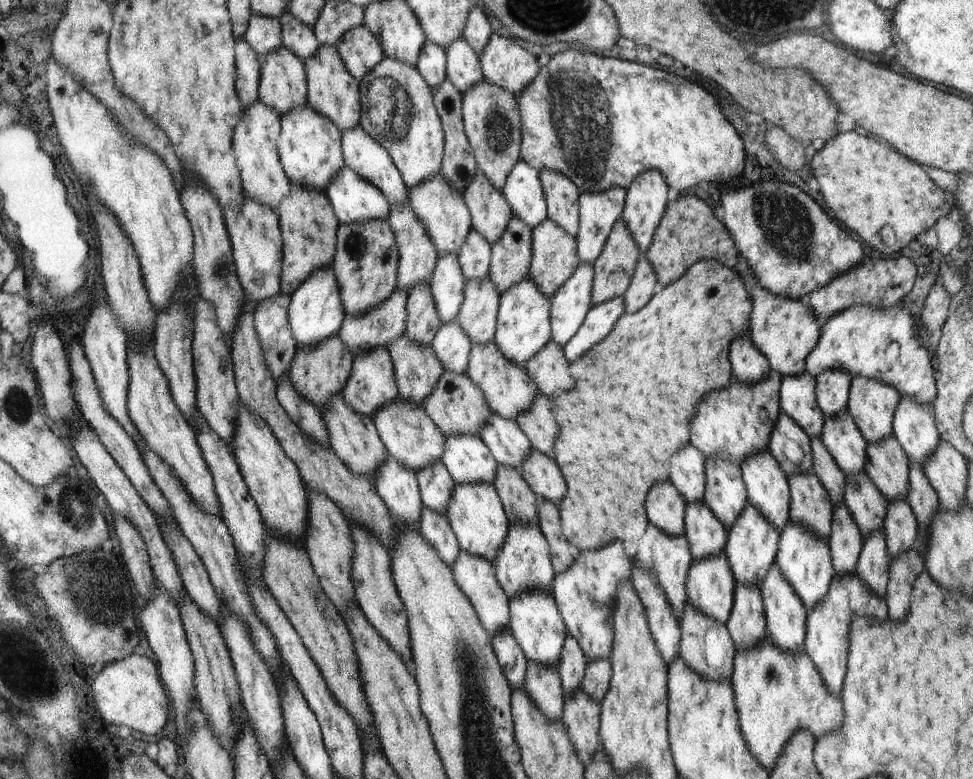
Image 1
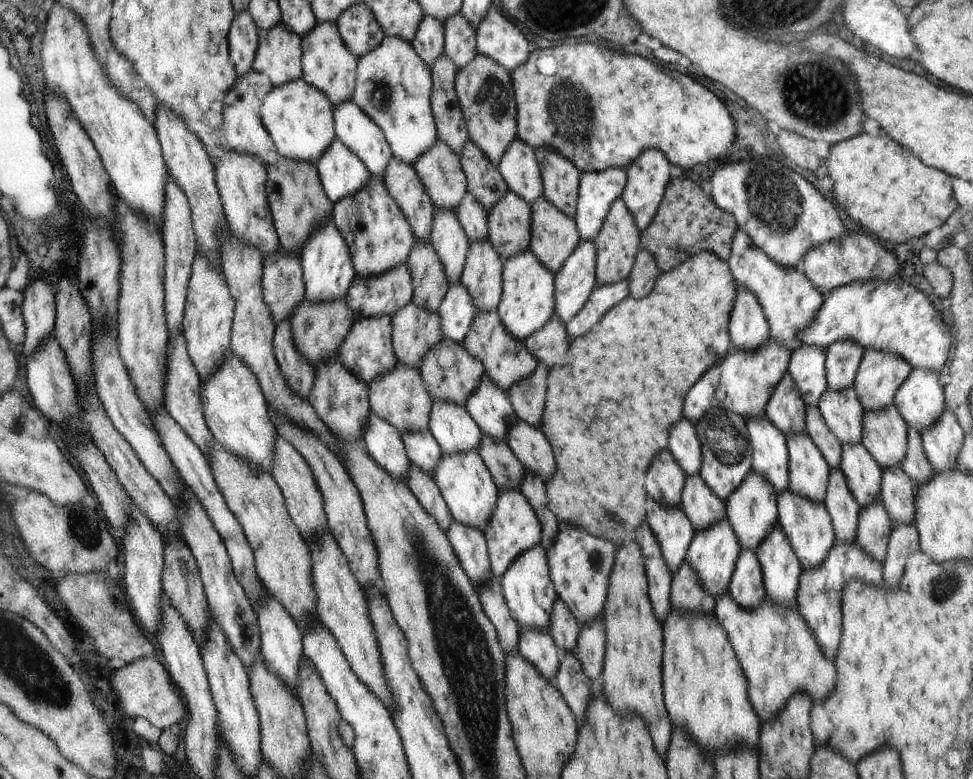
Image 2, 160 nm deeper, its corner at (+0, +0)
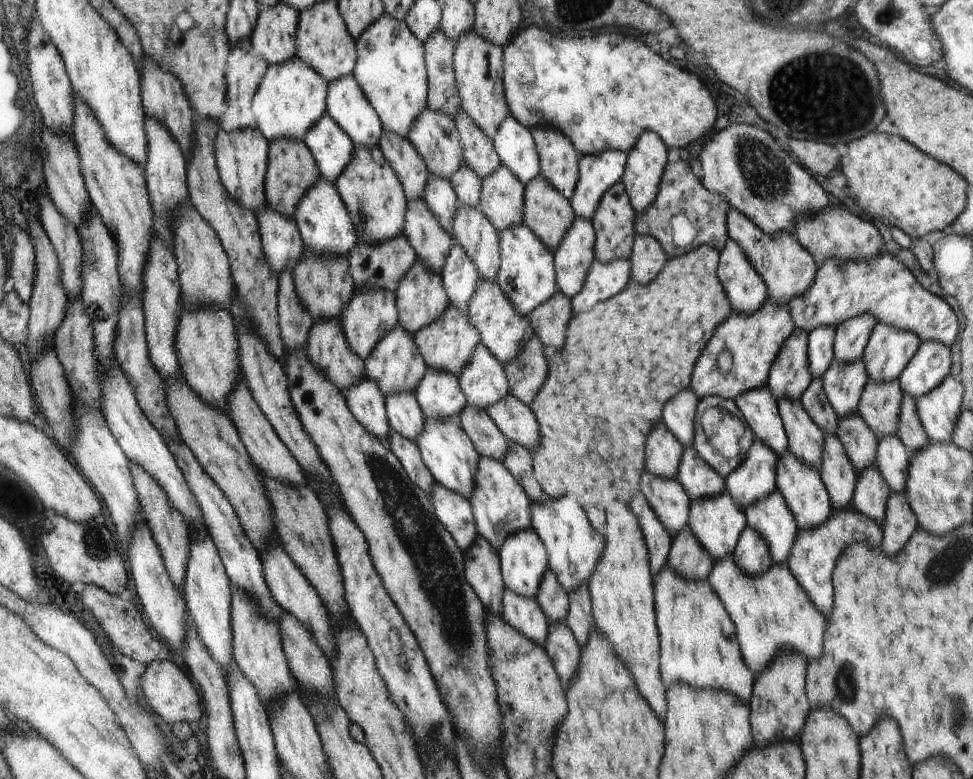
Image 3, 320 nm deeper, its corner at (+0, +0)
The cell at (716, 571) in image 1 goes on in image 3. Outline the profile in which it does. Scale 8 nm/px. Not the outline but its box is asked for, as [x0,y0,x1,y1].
[687,488,747,562]

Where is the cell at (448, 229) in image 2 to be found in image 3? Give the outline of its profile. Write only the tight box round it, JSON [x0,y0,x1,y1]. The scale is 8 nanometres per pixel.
[423,173,459,232]

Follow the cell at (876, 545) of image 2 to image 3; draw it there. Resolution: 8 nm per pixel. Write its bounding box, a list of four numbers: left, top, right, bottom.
[851,464,889,528]

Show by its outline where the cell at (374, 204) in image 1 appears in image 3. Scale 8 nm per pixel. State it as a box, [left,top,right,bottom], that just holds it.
[304,114,354,184]

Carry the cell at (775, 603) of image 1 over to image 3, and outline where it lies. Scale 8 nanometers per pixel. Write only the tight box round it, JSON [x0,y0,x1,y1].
[743,489,799,564]

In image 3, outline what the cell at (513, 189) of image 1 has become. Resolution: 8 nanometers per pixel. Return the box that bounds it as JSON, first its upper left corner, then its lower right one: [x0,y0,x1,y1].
[493,114,538,186]

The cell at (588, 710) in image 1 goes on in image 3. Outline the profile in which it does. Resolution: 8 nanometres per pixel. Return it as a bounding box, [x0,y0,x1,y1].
[543,621,578,688]

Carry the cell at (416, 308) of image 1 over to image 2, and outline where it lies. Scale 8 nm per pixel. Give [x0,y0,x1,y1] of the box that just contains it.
[406,240,450,312]

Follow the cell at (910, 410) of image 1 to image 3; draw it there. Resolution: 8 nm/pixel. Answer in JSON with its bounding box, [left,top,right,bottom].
[898,341,951,401]

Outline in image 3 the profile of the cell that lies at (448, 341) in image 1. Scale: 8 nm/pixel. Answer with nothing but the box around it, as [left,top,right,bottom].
[440,242,481,314]

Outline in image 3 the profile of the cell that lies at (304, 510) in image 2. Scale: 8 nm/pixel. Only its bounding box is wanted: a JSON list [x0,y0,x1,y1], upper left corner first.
[229,376,306,487]

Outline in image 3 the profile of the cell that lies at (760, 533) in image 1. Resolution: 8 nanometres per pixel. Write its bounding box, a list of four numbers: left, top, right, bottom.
[725,437,778,509]

